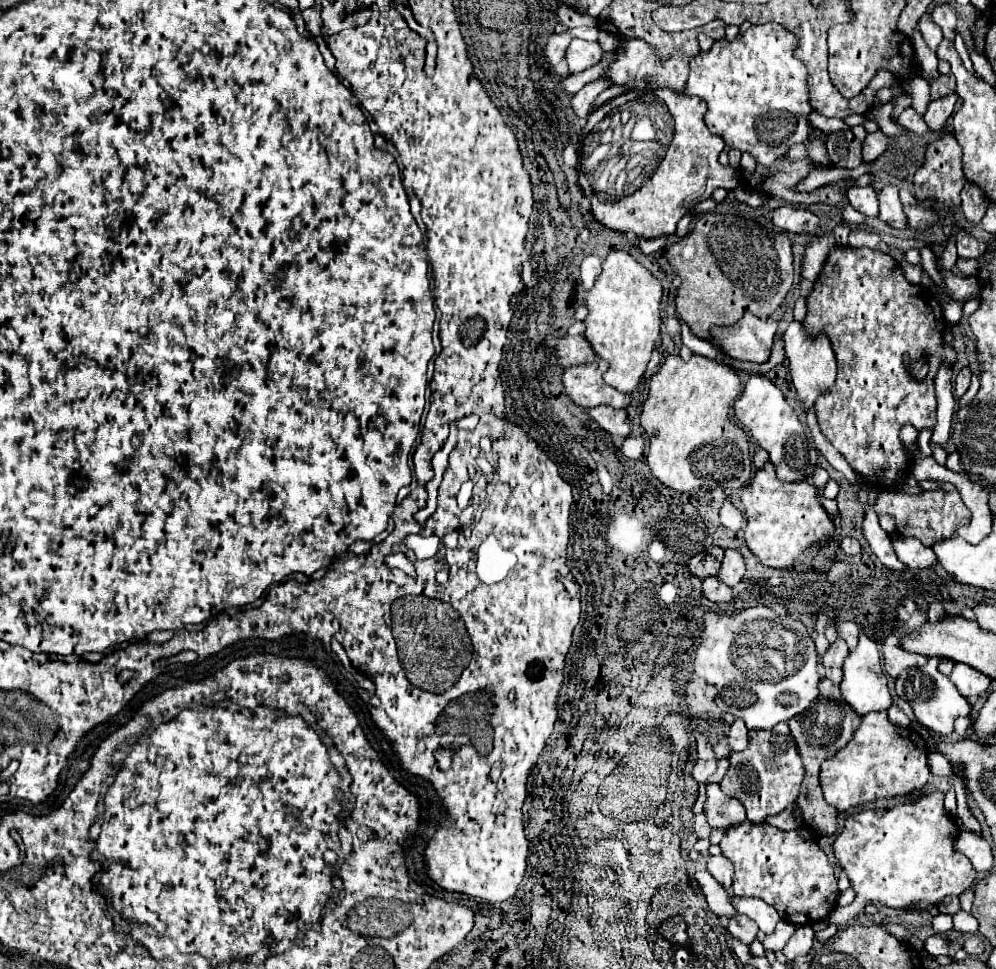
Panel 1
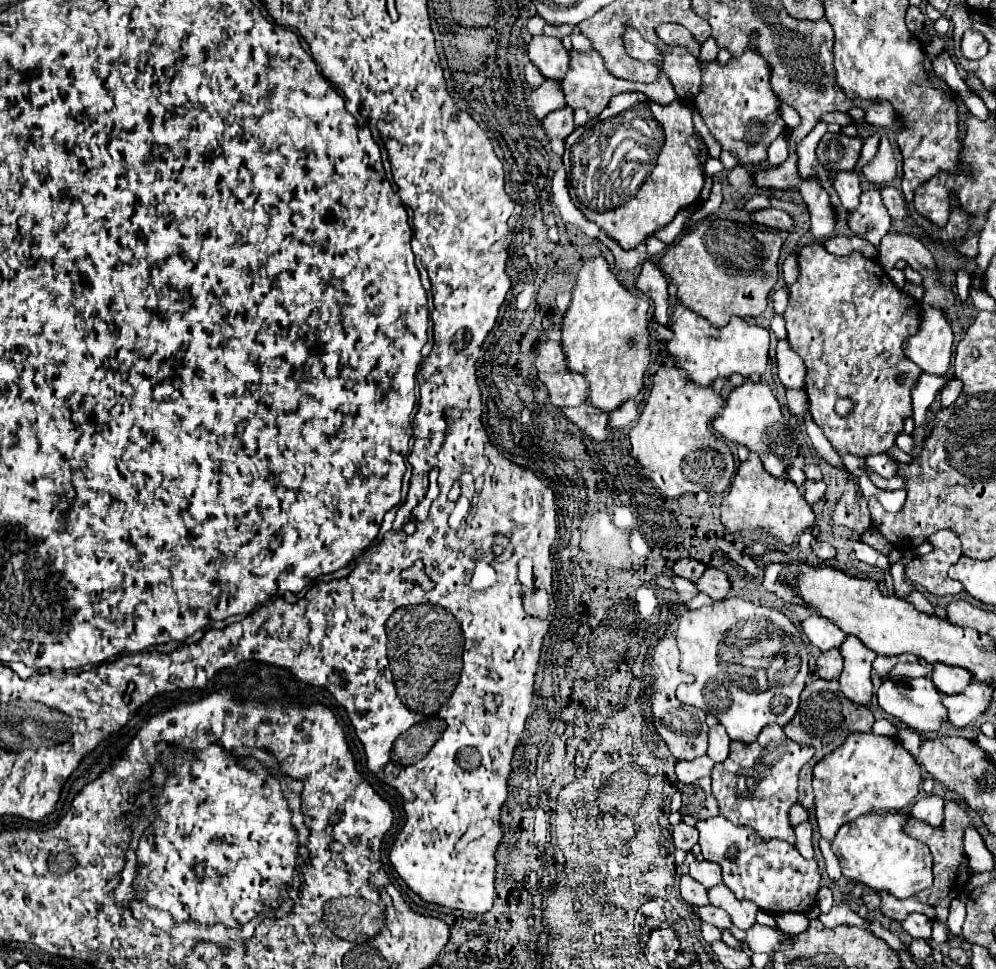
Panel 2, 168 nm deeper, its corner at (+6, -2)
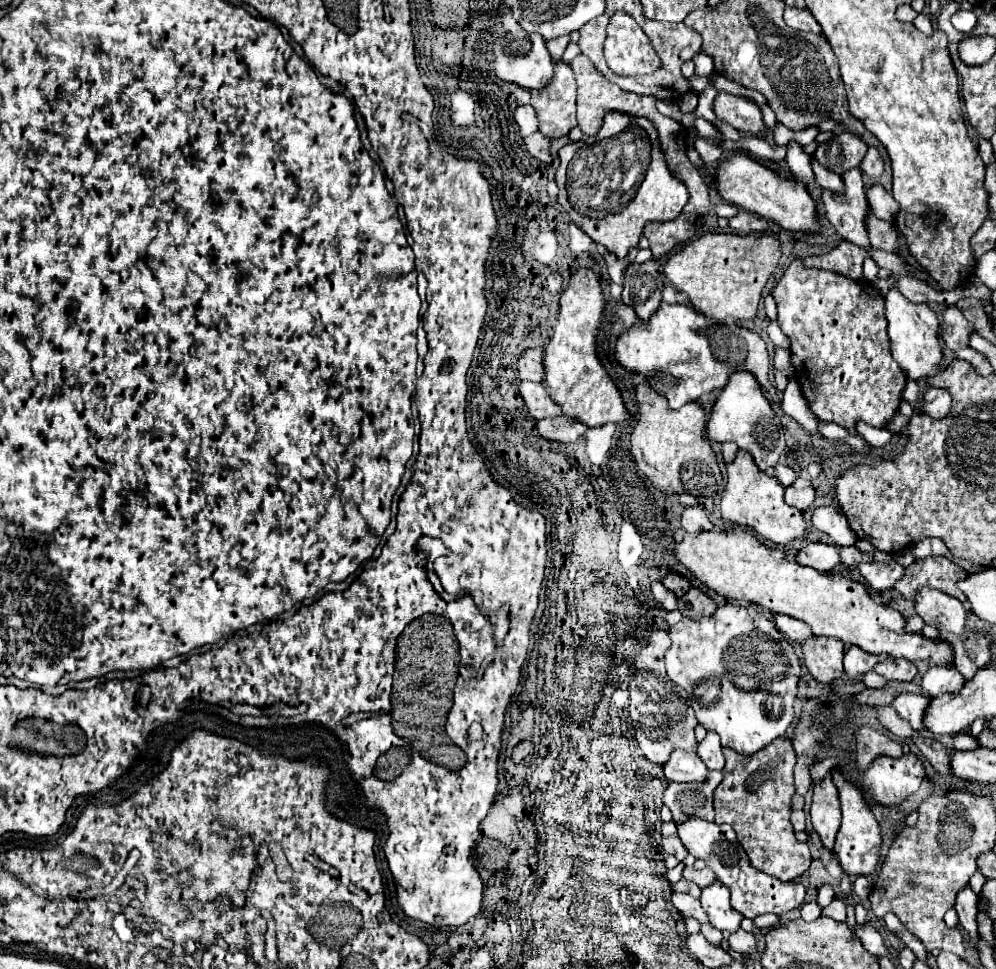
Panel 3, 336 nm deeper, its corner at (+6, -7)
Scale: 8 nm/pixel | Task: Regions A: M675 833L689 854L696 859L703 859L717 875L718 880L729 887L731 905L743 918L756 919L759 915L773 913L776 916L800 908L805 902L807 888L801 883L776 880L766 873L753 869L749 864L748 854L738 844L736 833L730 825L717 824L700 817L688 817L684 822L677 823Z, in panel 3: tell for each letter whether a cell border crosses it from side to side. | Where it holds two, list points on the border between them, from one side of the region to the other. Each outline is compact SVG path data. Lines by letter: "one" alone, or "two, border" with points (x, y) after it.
A: one

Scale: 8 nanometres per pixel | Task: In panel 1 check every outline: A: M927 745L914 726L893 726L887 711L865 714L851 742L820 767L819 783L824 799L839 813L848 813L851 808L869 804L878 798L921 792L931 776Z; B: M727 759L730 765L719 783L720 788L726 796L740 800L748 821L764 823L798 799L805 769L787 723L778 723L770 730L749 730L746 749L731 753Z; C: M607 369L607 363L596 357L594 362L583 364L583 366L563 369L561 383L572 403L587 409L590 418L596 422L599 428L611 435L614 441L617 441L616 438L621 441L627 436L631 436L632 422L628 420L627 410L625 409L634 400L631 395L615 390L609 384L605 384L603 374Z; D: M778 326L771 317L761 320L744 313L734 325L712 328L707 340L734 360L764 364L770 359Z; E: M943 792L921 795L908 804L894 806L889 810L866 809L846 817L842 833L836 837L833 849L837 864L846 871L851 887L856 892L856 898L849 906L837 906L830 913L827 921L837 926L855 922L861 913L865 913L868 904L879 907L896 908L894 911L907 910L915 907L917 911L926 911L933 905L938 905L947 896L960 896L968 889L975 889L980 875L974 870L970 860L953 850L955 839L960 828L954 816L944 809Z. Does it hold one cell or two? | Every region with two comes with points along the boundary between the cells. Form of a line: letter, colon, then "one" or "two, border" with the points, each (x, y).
A: one
B: one
C: two, border (587, 409), (601, 404), (624, 409)
D: one
E: one

